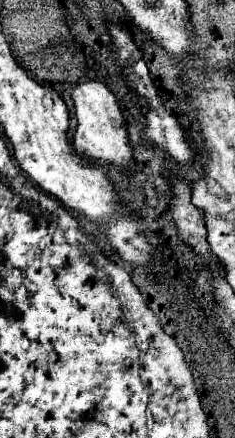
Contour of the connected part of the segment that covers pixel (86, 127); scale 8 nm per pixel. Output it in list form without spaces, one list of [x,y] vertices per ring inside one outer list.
[[[86,81],[78,83],[72,89],[72,101],[76,111],[76,133],[74,133],[74,147],[80,155],[92,157],[92,159],[104,159],[114,165],[128,165],[132,161],[130,157],[130,145],[126,135],[126,123],[122,119],[122,113],[118,109],[118,103],[114,95],[106,89],[100,81]]]

